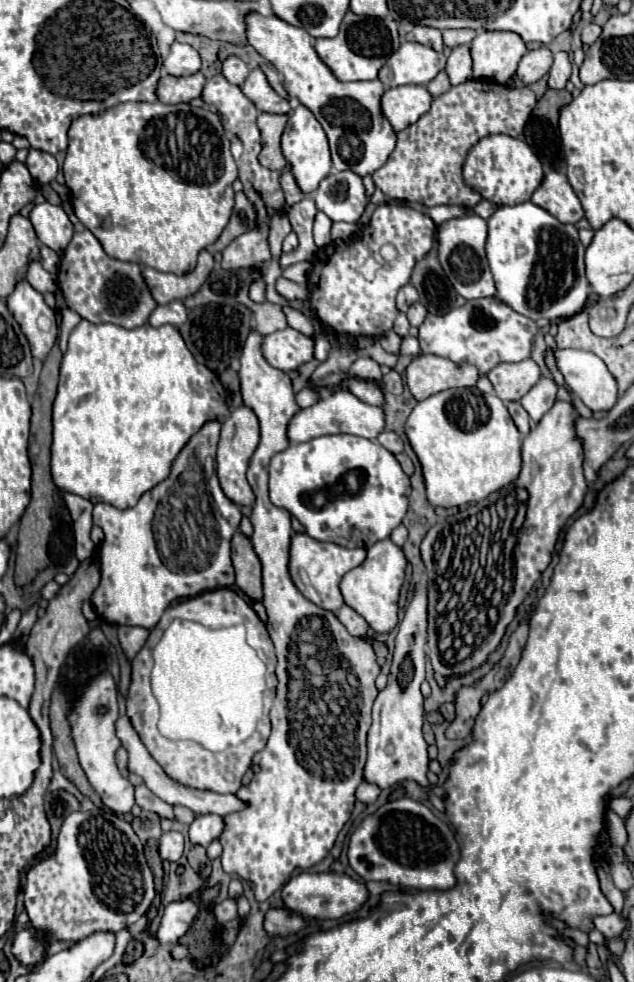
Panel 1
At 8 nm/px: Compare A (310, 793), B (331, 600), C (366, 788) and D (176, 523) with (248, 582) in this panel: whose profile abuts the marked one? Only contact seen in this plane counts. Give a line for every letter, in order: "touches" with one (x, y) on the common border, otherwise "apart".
A: touches (260, 568)
B: apart
C: apart
D: touches (230, 559)

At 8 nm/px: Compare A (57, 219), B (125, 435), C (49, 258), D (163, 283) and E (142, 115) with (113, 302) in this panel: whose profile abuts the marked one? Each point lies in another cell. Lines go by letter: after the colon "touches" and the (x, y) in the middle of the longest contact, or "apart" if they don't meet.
A: touches (69, 243)
B: touches (114, 324)
C: touches (58, 264)
D: touches (148, 286)
E: touches (107, 253)

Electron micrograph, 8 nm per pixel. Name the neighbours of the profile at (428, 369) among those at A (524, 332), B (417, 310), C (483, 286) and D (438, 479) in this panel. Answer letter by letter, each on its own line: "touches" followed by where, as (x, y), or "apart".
A: touches (453, 360)
B: apart
C: apart
D: touches (445, 389)

